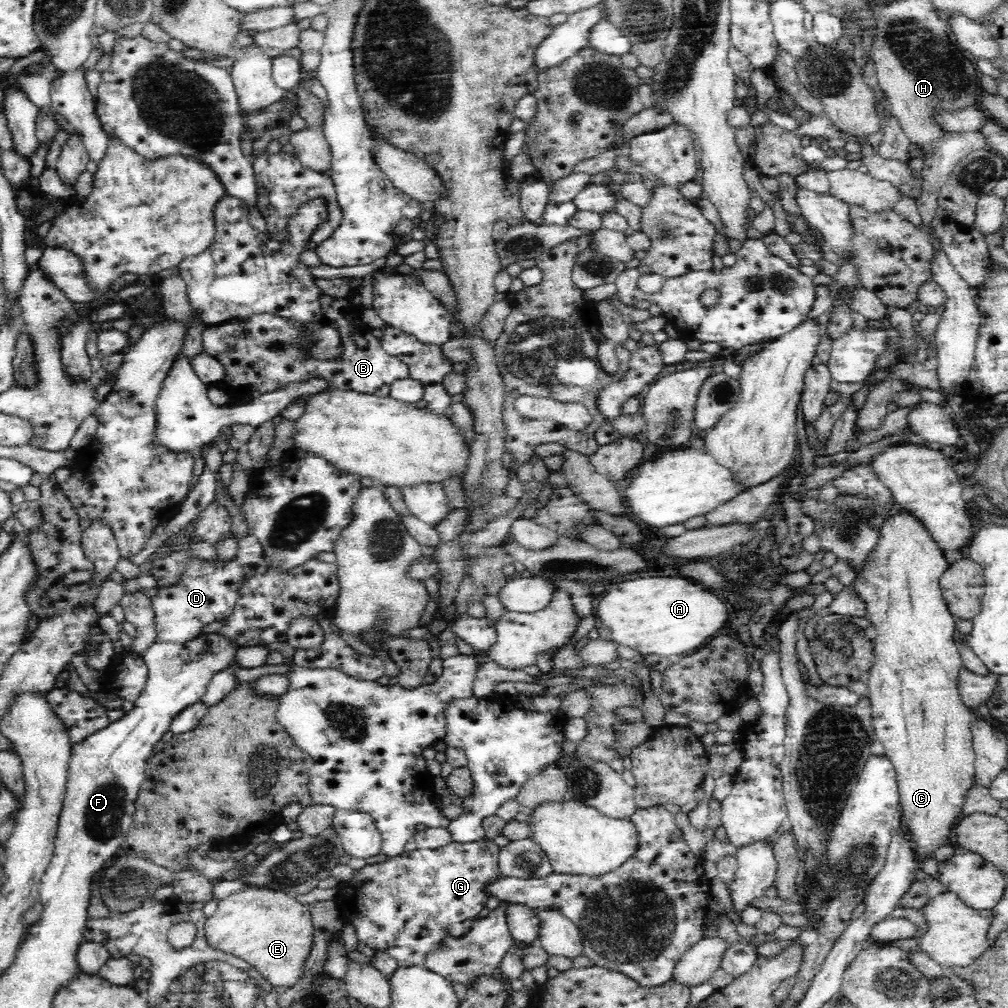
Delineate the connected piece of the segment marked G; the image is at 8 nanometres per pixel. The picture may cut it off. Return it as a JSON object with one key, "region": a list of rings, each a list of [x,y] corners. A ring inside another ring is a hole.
{"region":[[[484,839],[477,843],[452,842],[442,848],[404,851],[382,863],[354,870],[350,880],[337,886],[332,904],[338,908],[340,919],[356,929],[358,941],[374,952],[386,952],[399,965],[423,965],[426,956],[438,950],[446,936],[461,938],[479,919],[478,914],[488,900],[488,895],[483,894],[483,884],[502,877],[498,867],[500,848],[492,840]]]}

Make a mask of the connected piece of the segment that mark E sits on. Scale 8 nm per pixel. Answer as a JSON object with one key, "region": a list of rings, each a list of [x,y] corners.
{"region":[[[246,887],[224,899],[218,900],[218,909],[213,916],[207,918],[203,929],[207,945],[215,951],[226,952],[236,959],[255,968],[264,976],[271,986],[288,989],[302,978],[306,960],[313,948],[314,926],[311,922],[311,908],[296,900],[296,896],[266,887]]]}

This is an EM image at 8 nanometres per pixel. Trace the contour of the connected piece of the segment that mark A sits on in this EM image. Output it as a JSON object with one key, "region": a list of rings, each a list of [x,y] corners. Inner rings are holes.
{"region":[[[636,576],[626,581],[608,585],[602,594],[595,616],[602,626],[610,628],[612,640],[622,646],[630,646],[641,655],[657,655],[658,658],[675,659],[703,647],[720,628],[726,626],[728,609],[726,603],[700,584],[681,576]]]}

